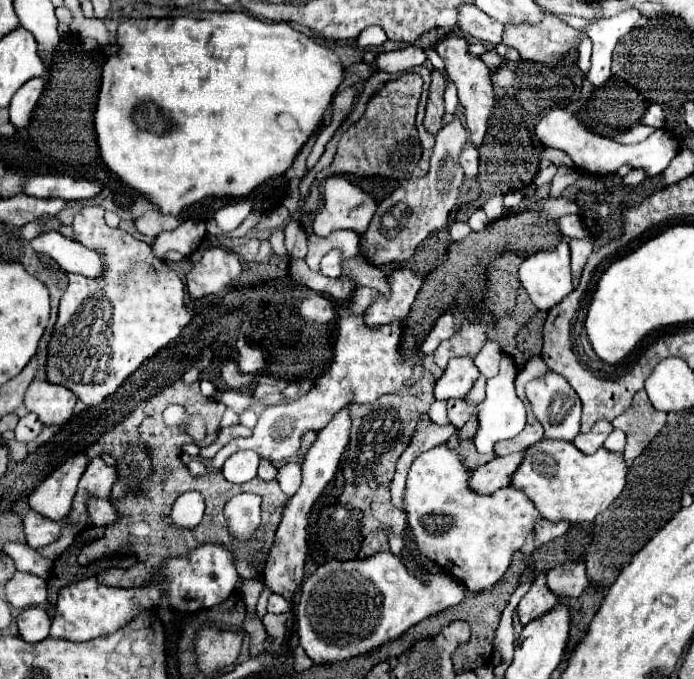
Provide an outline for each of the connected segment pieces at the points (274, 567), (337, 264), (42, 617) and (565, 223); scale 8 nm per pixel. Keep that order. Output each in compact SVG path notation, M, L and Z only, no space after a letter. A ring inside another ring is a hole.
M342 408L328 426L324 426L318 432L318 440L310 446L310 452L306 454L302 472L302 486L298 488L298 492L292 496L292 500L286 504L286 510L282 514L282 522L276 530L276 540L274 546L270 550L270 558L266 562L264 568L264 586L270 588L270 592L284 596L290 604L294 600L294 592L296 588L302 584L304 580L304 562L306 562L306 554L308 554L308 516L310 510L316 502L316 498L322 494L324 486L334 478L336 470L338 470L338 462L340 456L348 444L348 434L350 434L350 416L348 416L348 408Z
M330 250L320 262L320 272L324 276L338 278L342 274L342 252L340 250Z
M24 608L16 616L18 636L26 642L40 642L50 634L50 618L42 608Z
M562 216L558 220L558 224L560 224L562 234L566 234L570 238L578 238L580 240L580 238L586 238L588 236L588 232L586 232L580 216Z

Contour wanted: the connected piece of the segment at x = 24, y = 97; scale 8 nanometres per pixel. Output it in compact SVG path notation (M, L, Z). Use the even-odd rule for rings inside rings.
M34 78L30 82L26 82L12 98L10 102L10 124L18 130L28 128L30 124L30 116L32 110L42 94L42 88L46 84L46 78Z

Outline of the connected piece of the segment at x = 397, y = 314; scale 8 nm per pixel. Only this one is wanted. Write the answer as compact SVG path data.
M400 268L388 276L388 282L392 288L392 296L390 298L378 296L368 306L368 310L364 314L366 324L378 326L378 324L388 324L388 322L404 318L410 312L412 302L422 286L422 276L414 274L406 268Z

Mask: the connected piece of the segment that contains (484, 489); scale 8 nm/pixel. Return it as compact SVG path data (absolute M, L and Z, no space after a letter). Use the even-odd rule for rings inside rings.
M514 452L508 456L496 456L492 462L476 468L470 476L470 486L480 494L492 494L498 488L510 486L512 474L522 464L524 452Z

